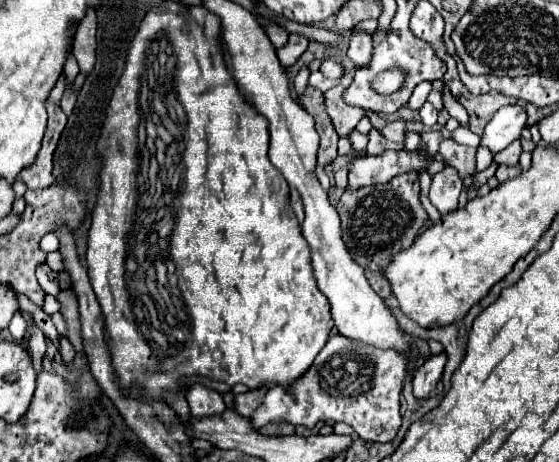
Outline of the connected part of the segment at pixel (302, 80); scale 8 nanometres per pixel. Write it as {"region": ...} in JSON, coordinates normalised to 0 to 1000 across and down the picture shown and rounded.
{"region":[[[540,145],[540,149],[533,154],[533,162],[530,162],[530,171],[526,171],[526,193],[530,193],[533,206],[544,206],[547,188],[551,188],[551,162],[555,162],[551,145]]]}

